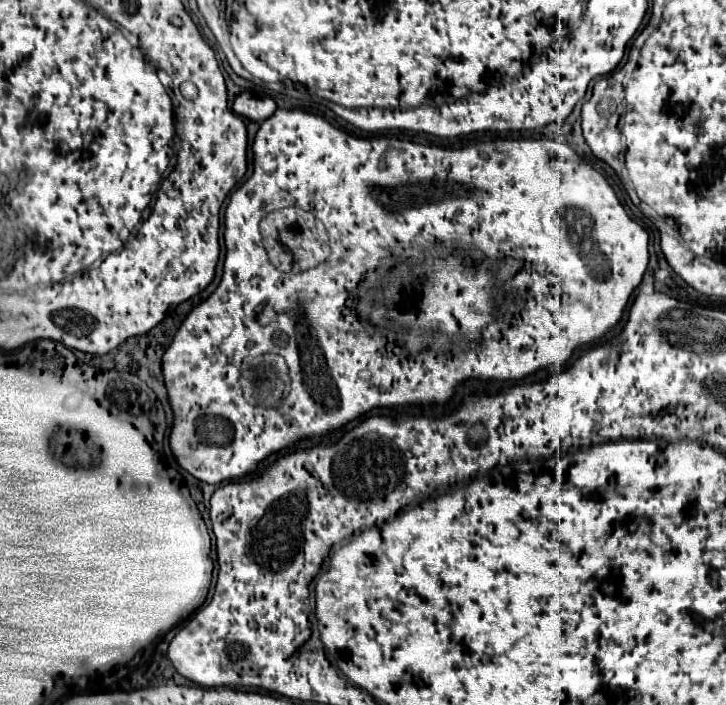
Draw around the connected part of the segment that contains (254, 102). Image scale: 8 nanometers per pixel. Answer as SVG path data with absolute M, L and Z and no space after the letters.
M241 91L235 101L233 101L233 111L241 117L247 117L251 121L265 121L267 117L273 115L273 111L277 109L275 101L269 97L257 97L251 91Z

